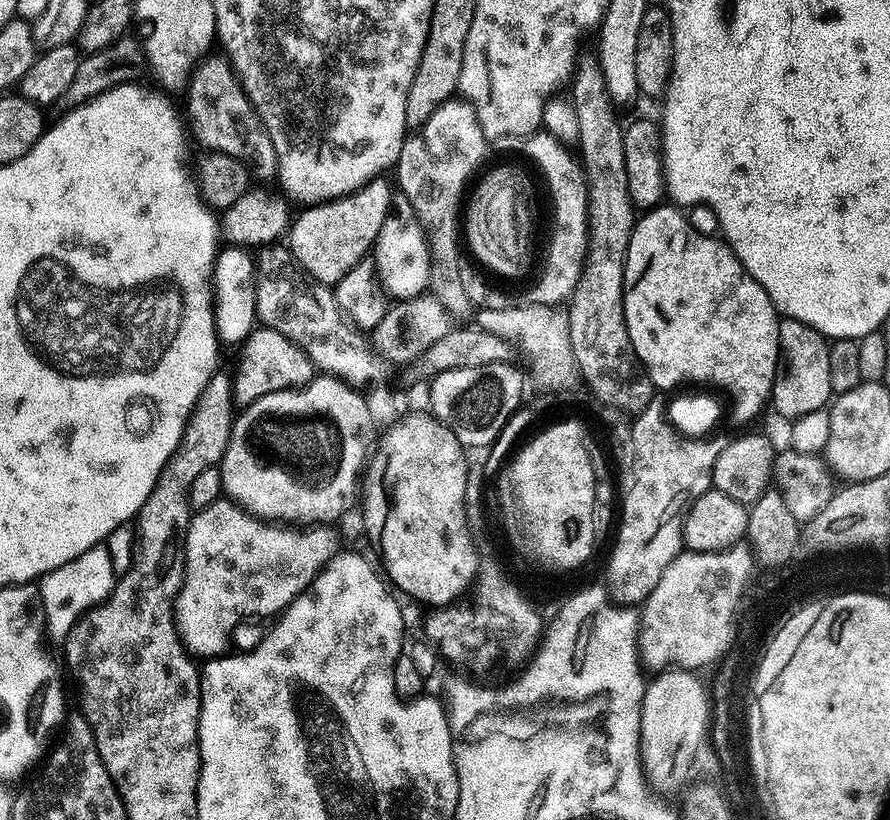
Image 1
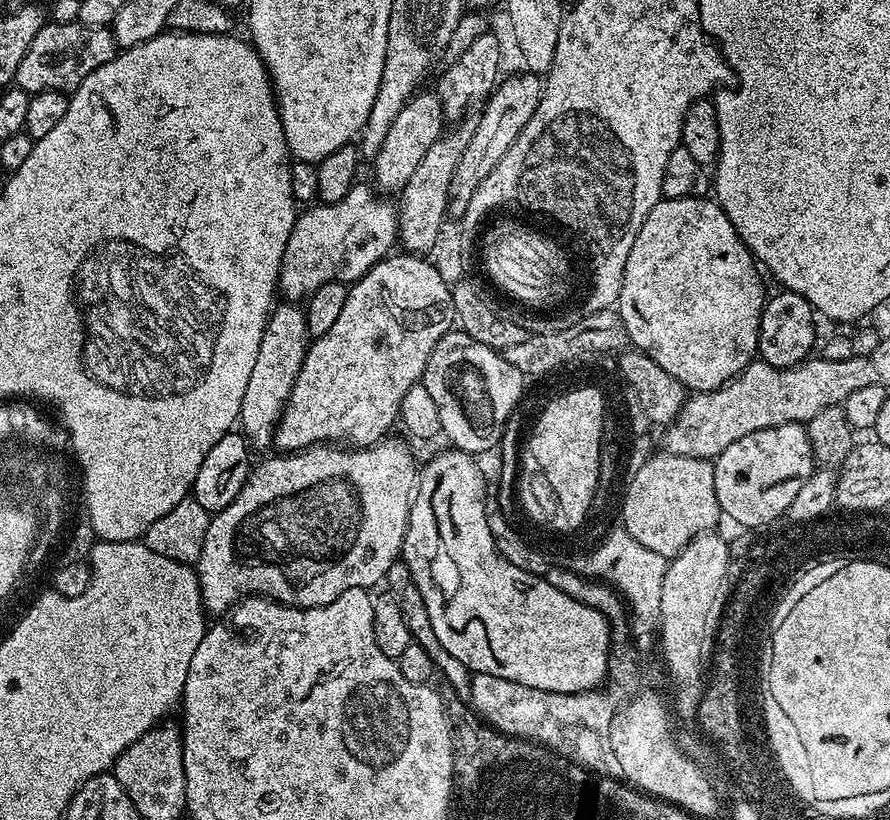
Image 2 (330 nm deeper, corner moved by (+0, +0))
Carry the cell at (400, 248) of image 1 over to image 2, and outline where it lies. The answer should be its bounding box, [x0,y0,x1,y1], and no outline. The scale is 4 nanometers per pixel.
[448,70,542,215]

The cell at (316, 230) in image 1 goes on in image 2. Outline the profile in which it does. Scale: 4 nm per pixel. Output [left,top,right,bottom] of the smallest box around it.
[371,90,446,193]

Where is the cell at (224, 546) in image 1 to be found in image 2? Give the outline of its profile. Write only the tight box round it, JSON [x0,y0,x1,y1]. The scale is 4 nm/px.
[194,438,418,614]

